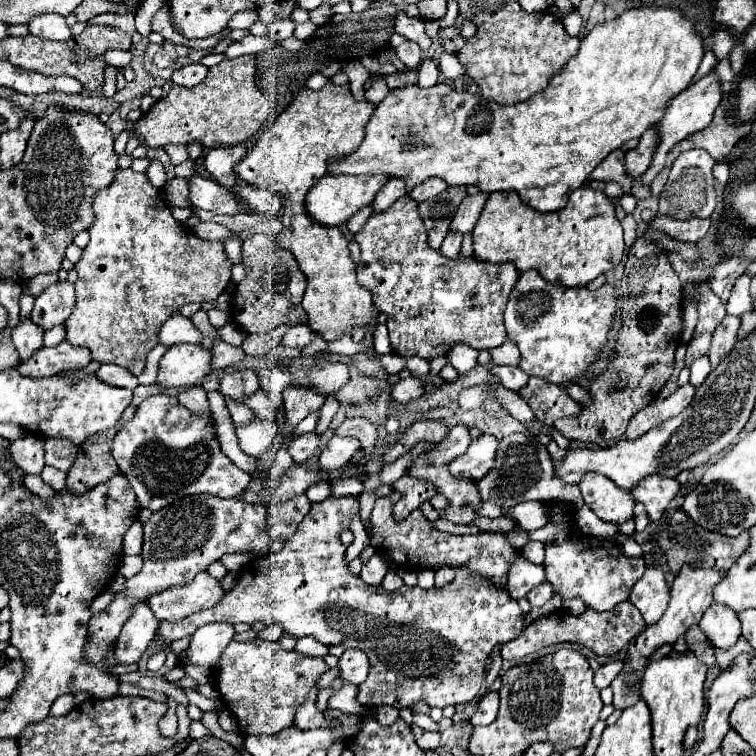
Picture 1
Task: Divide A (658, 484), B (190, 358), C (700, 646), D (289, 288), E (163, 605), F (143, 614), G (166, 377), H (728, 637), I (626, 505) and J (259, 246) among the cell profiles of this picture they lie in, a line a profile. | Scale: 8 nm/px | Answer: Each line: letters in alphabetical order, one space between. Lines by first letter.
A
B G
C
D J
E
F
H
I

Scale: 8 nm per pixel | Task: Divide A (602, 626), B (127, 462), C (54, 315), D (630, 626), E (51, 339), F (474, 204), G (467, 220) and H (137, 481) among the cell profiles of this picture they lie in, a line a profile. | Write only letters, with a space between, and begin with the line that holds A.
A D
B H
C
E
F G

